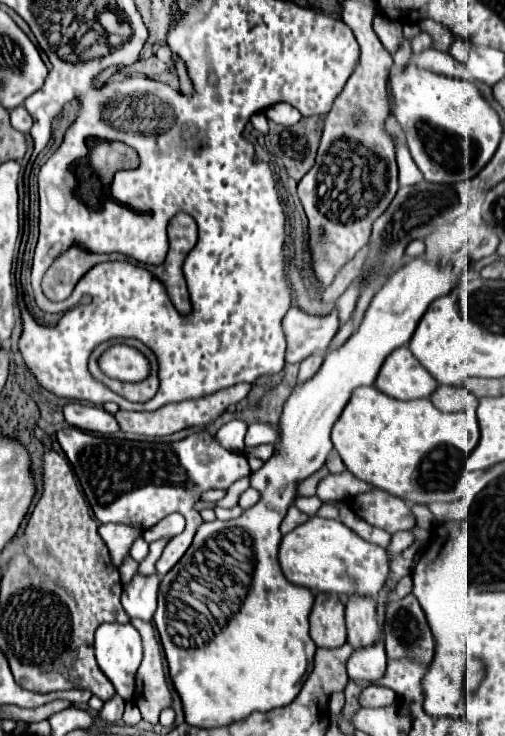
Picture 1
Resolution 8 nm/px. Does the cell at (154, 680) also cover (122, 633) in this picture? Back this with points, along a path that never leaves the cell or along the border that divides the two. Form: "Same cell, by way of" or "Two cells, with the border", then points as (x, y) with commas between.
Two cells, with the border (130, 622), (140, 633), (143, 646), (143, 660), (136, 674), (133, 701)

